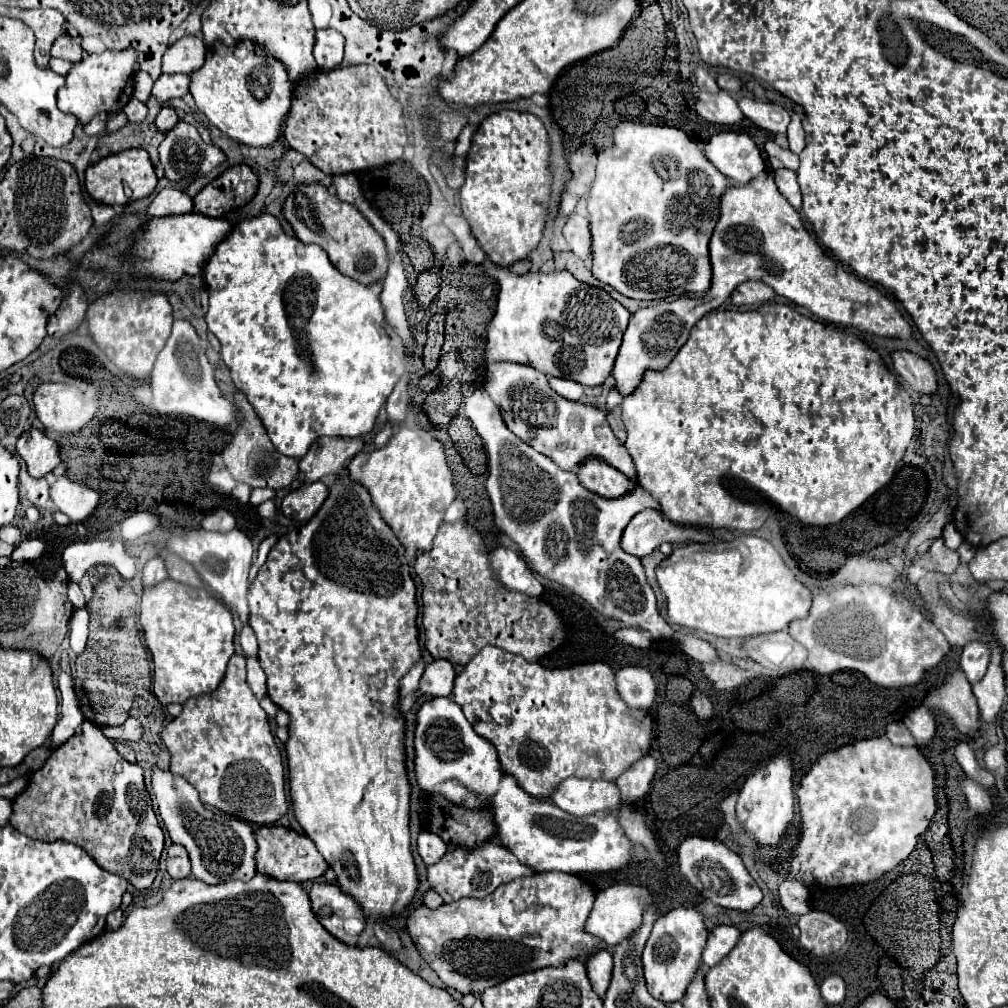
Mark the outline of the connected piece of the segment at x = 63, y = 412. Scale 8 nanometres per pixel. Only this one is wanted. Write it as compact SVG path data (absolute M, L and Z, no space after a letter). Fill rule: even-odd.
M42 383L34 391L34 411L44 429L54 433L74 433L98 409L96 401L86 401L78 387L68 383Z

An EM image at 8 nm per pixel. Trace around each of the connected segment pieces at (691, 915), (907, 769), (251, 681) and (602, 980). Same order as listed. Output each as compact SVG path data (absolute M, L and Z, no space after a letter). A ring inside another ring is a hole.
M684 907L672 909L654 923L652 935L648 937L642 953L646 989L654 999L668 1005L684 997L684 991L692 981L696 967L700 967L702 963L700 955L706 943L706 935L708 935L708 927L696 909L684 909Z
M886 735L862 739L854 745L824 753L796 787L800 803L800 843L792 849L786 861L776 861L776 871L786 879L820 885L826 889L864 885L876 881L886 871L904 861L916 847L916 839L930 825L936 813L934 771L916 747L896 747Z
M246 657L246 681L258 699L266 697L266 675L256 657Z
M600 949L592 953L586 961L586 973L594 993L604 997L604 991L608 989L612 977L612 953L608 949Z

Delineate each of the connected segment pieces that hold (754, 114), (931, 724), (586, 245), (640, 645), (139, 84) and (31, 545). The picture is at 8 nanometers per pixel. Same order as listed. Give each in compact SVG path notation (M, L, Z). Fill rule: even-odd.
M742 97L738 101L742 113L754 121L758 127L770 131L770 133L786 133L786 127L790 123L790 115L786 113L784 107L776 103L764 103L756 101L752 97Z
M914 707L912 711L908 711L904 717L904 725L916 739L918 749L924 749L936 733L936 719L928 707Z
M572 213L566 223L564 223L564 239L568 241L572 253L580 257L582 261L588 261L588 251L590 251L590 235L588 235L588 219Z
M626 627L626 629L616 631L616 639L626 643L626 645L632 645L636 649L646 649L652 643L652 635L648 631L634 629L634 627Z
M138 71L136 77L134 77L134 93L132 95L136 99L140 99L140 101L148 101L150 91L152 91L152 85L154 85L152 77L146 71Z
M26 539L20 543L20 547L14 549L10 555L10 561L20 561L20 559L36 559L46 551L46 543L40 539Z

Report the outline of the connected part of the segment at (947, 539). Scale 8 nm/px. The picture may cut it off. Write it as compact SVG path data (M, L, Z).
M952 523L944 527L942 537L944 537L944 543L946 543L946 547L948 547L950 551L958 551L960 543L964 541L964 539L962 539L962 535L956 531L956 527L952 527Z

